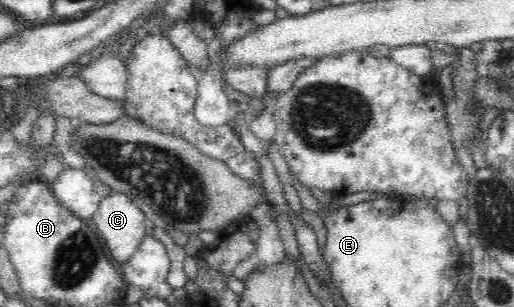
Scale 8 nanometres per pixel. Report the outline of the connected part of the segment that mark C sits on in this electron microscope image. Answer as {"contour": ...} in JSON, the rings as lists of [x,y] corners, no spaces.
{"contour":[[[114,191],[99,202],[99,209],[93,214],[90,224],[103,236],[109,254],[118,263],[125,263],[135,252],[141,240],[145,236],[147,218],[135,202],[127,196],[127,193]]]}

